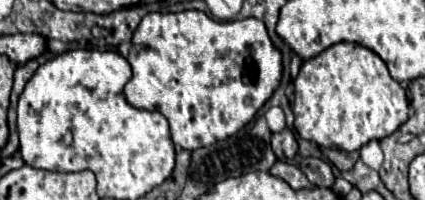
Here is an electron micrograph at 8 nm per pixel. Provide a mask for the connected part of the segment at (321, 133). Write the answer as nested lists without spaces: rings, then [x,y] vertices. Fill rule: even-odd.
[[[337,43],[301,65],[295,79],[293,113],[295,129],[303,139],[351,153],[367,141],[379,141],[397,131],[407,121],[409,99],[377,53],[357,43]]]

